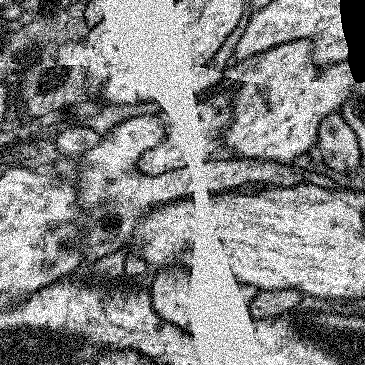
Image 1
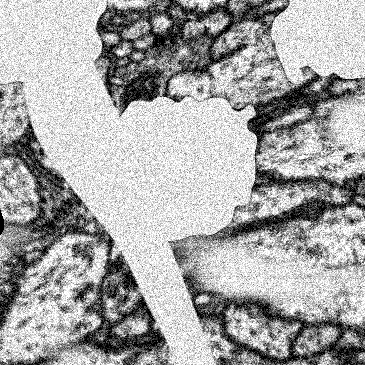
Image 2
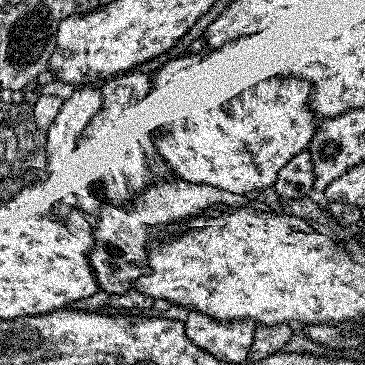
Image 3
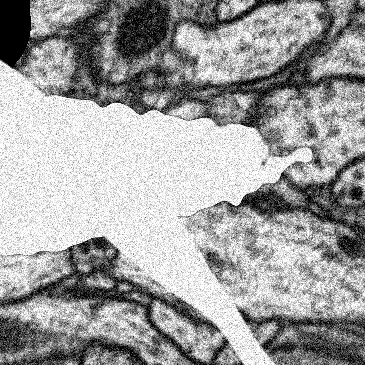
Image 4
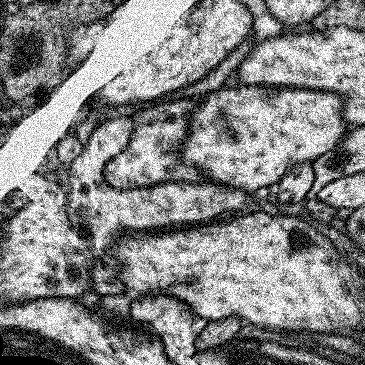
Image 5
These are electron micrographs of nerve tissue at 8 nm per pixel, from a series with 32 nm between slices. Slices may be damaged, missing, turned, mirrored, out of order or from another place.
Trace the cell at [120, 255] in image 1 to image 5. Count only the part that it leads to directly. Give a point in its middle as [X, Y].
[118, 306]

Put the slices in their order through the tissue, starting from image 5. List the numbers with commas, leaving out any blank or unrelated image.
5, 1, 2, 4, 3

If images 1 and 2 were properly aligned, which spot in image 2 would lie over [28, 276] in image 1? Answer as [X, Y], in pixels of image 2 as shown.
[58, 333]

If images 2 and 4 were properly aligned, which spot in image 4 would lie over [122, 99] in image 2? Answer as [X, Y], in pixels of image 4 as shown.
[122, 30]

